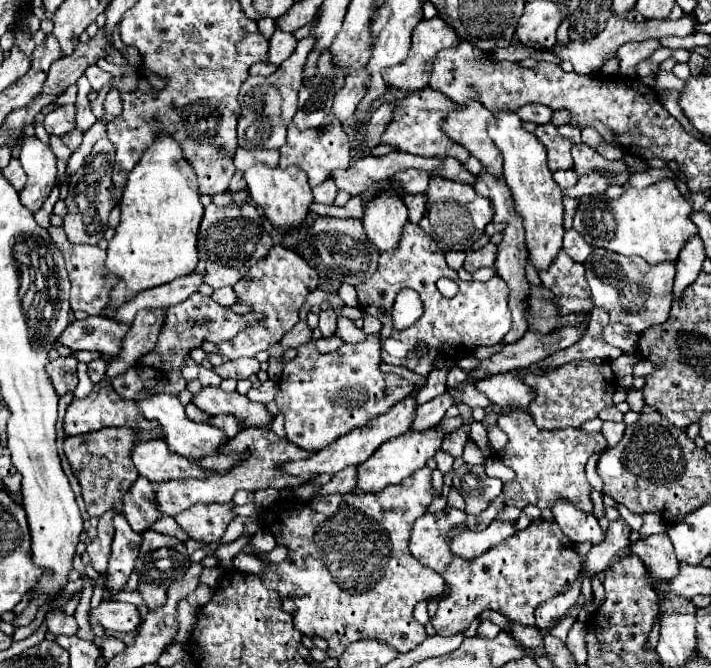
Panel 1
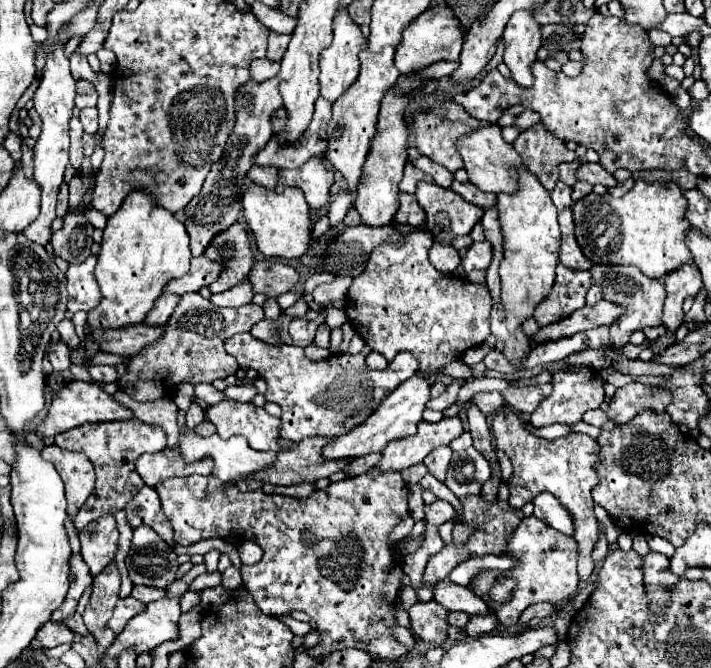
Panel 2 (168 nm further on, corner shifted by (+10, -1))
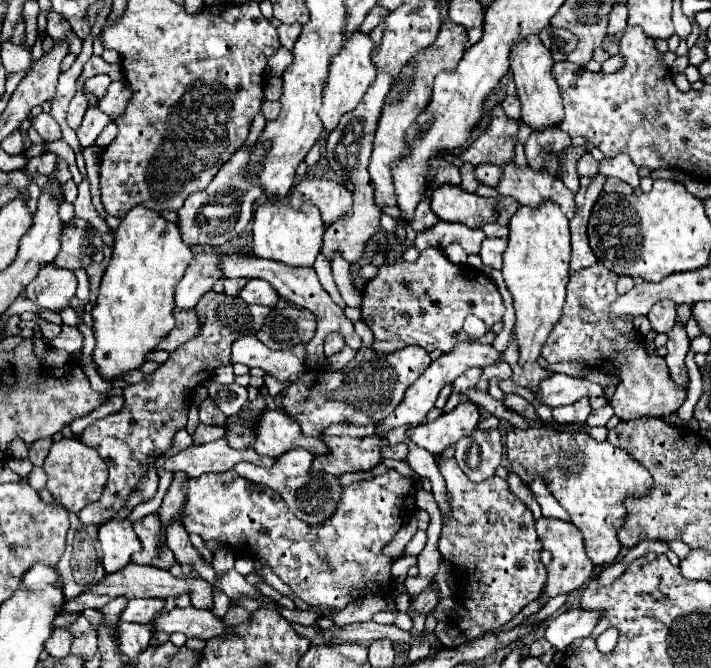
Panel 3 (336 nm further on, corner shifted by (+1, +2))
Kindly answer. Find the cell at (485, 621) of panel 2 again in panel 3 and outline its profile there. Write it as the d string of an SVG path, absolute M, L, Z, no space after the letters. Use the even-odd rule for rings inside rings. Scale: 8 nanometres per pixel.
M439 458L439 470L447 482L451 512L443 516L437 550L455 570L463 572L459 584L463 590L455 590L459 604L451 618L463 636L477 638L483 632L507 624L543 592L543 584L547 582L547 570L541 562L543 544L535 534L531 510L511 494L505 480L493 476L491 486L477 486L467 480L463 470L455 464L455 458Z

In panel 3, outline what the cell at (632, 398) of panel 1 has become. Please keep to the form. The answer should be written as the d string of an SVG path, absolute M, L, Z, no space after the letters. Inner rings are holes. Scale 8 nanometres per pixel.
M603 264L571 272L563 316L547 338L541 356L549 364L579 362L587 364L589 368L599 368L607 376L619 376L621 384L617 386L617 402L611 402L611 406L621 420L675 414L687 394L679 386L671 384L673 380L665 360L647 352L643 334L631 324L633 316L611 316L609 306L619 298L615 288L617 280L619 276Z

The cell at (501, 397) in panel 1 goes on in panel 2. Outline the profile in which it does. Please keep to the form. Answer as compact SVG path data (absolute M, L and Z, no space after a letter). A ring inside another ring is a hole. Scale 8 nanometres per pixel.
M552 383L534 385L534 387L508 387L502 391L502 399L520 413L532 413L542 399L546 399L552 391Z

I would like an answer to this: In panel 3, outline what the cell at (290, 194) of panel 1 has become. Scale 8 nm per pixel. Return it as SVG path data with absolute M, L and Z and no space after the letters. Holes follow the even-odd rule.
M265 202L257 208L257 216L253 220L253 256L277 260L289 266L313 266L323 244L323 232L325 224L315 206L303 204L297 212L289 204Z

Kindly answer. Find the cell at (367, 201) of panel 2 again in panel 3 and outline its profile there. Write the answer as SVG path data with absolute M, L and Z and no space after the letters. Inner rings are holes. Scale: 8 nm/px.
M445 20L443 28L439 28L439 34L437 34L437 40L433 42L433 46L427 48L425 52L417 54L413 58L413 62L407 64L407 68L403 70L403 80L411 82L411 88L405 90L405 86L401 86L401 82L399 82L387 96L387 102L383 106L383 116L379 120L379 128L375 134L373 156L369 162L369 174L375 182L375 204L377 206L395 206L397 204L393 178L391 178L391 162L395 162L407 154L407 146L405 146L407 128L413 126L415 118L427 108L427 104L431 100L431 88L433 88L435 76L441 70L455 68L455 64L459 64L465 48L467 48L467 32L463 32L463 28L459 28L459 24L451 24L451 20ZM395 98L401 98L401 102L395 102Z

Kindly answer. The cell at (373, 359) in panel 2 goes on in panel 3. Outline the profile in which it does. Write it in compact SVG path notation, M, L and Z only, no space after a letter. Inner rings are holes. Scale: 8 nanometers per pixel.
M237 254L223 256L221 268L223 268L223 278L241 278L241 276L245 276L245 278L267 280L281 294L281 298L291 300L293 304L297 304L297 306L301 306L301 308L305 308L305 310L315 314L315 318L317 318L317 332L315 332L313 340L305 346L307 348L307 366L315 368L315 366L321 366L325 362L323 340L331 332L339 332L345 338L346 344L356 351L362 347L361 338L353 330L353 322L343 314L343 310L323 290L323 286L319 284L319 278L317 278L313 268L295 268L295 266L287 266L287 264L281 264L281 262L273 262L273 260L261 260L261 258L255 258L255 256L243 258L243 256L237 256Z

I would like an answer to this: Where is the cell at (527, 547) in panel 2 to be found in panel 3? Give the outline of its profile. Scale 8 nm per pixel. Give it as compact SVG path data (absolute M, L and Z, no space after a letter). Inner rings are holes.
M539 518L535 526L537 526L537 536L543 542L543 548L553 554L553 560L547 566L549 578L547 578L543 594L557 596L557 594L565 594L565 592L573 592L573 590L581 588L593 576L595 564L591 564L591 560L585 552L583 534L579 532L579 528L575 528L571 522L563 522L563 520L555 520L555 518Z

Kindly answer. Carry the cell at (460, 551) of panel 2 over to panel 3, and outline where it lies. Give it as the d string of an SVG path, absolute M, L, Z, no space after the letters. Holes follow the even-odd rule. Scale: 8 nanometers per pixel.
M431 580L431 584L411 602L407 614L410 617L413 617L418 613L427 614L428 612L432 611L435 606L437 606L438 602L438 592L433 586L433 580Z

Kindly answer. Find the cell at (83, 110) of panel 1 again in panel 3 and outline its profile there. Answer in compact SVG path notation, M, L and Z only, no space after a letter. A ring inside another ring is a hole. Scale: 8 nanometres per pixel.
M81 182L79 184L79 196L75 200L75 216L73 218L83 218L87 220L93 228L97 228L99 232L109 232L109 226L99 218L99 214L95 212L93 204L91 204L91 196L89 196L89 182Z

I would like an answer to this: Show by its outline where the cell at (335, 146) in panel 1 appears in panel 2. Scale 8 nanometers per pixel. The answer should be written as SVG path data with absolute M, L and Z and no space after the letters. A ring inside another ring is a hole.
M310 157L298 169L278 169L278 187L294 185L306 195L312 209L324 207L328 203L328 189L334 183L334 171L326 165L322 157Z

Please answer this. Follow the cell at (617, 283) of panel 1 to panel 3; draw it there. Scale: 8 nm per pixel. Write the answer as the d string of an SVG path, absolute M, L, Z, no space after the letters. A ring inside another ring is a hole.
M661 300L661 302L653 304L647 318L655 332L669 332L675 326L675 302Z

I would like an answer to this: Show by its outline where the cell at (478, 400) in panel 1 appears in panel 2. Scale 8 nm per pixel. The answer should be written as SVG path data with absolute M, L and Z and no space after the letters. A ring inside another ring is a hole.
M494 391L494 393L476 393L476 395L472 397L472 403L474 403L484 415L496 411L498 407L504 407L504 401L502 401L502 397L500 397L498 391Z

